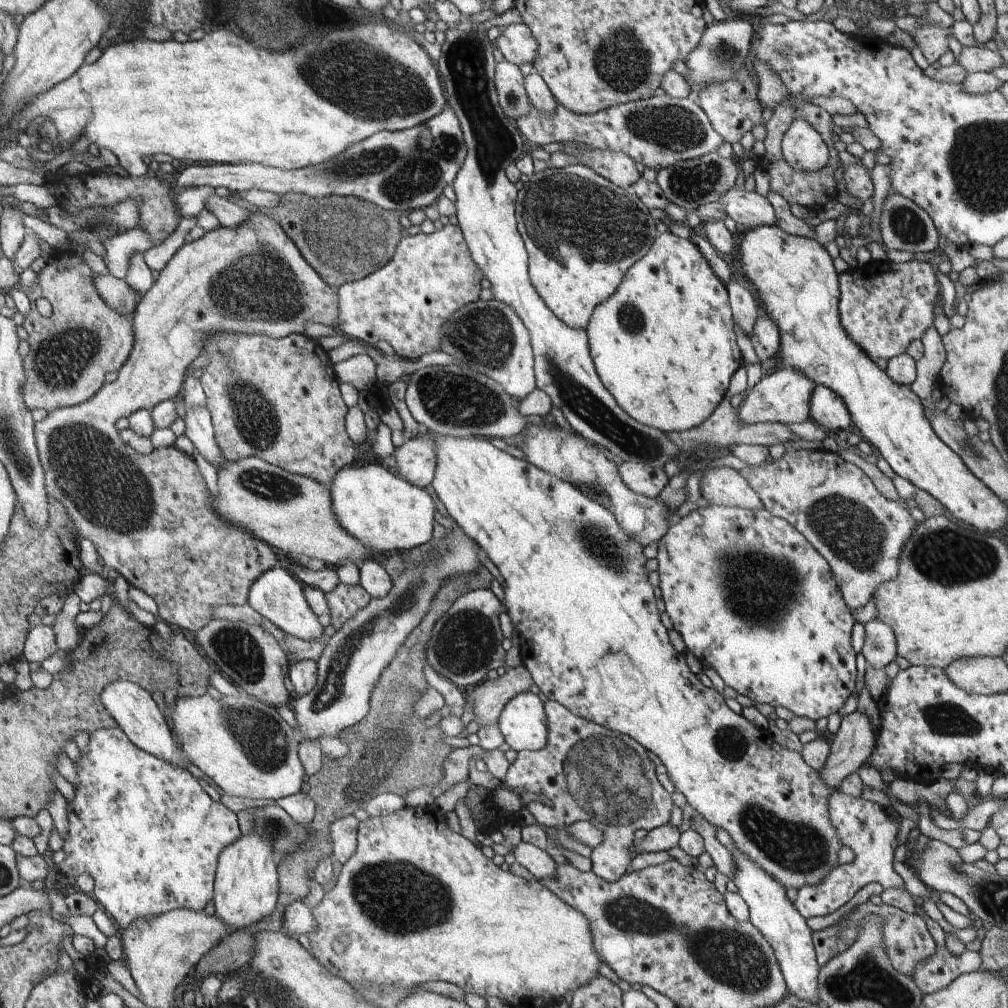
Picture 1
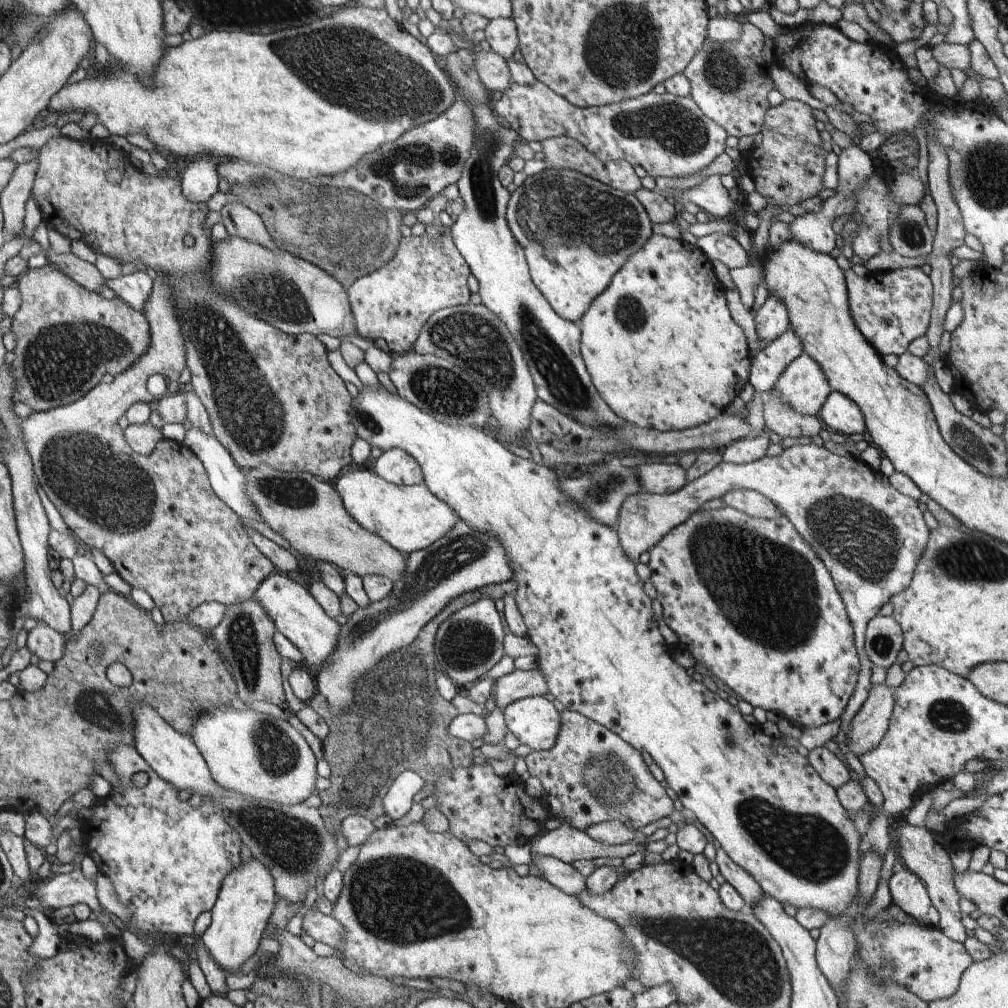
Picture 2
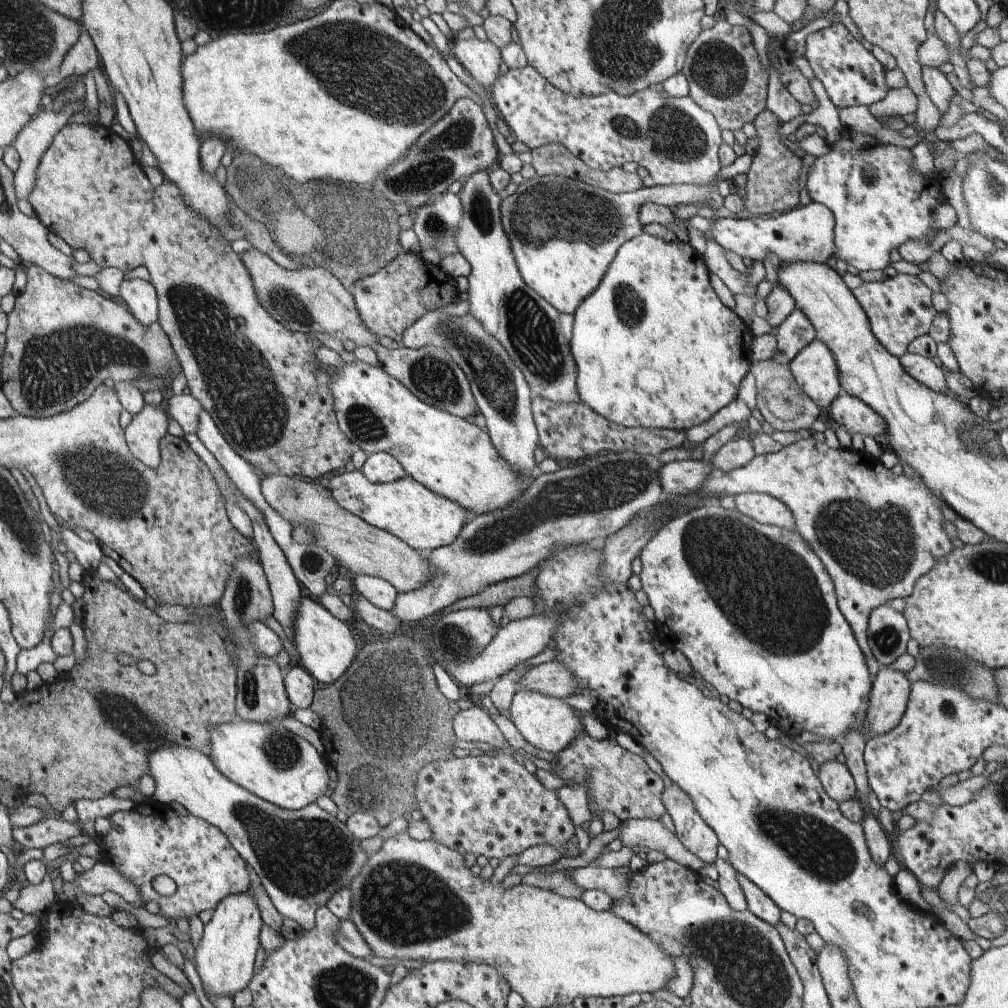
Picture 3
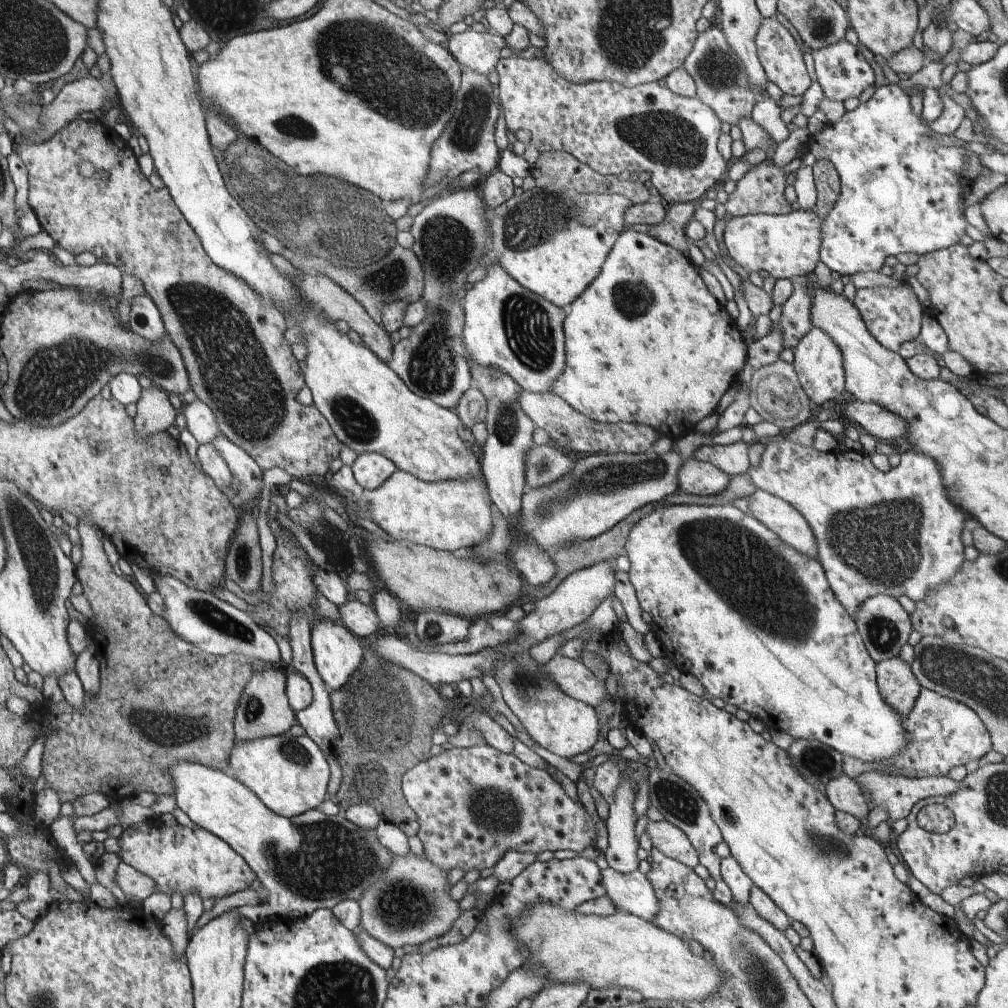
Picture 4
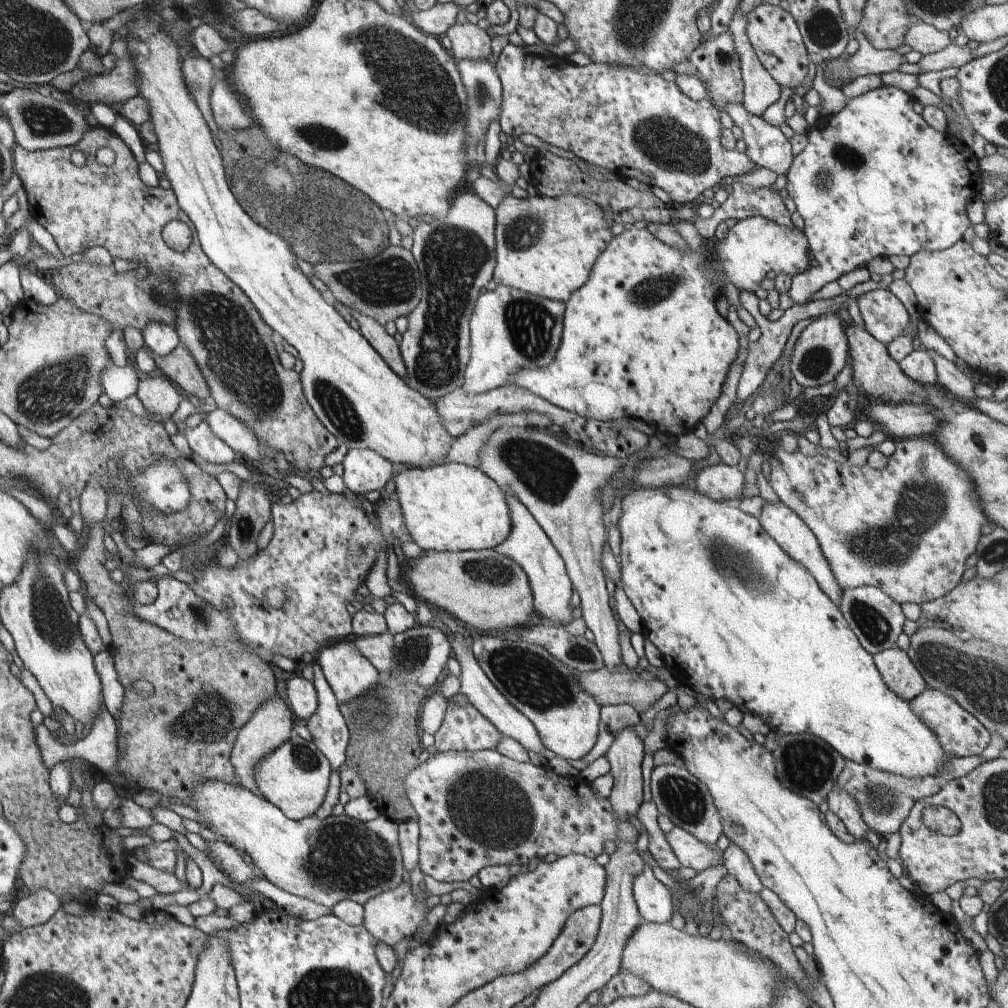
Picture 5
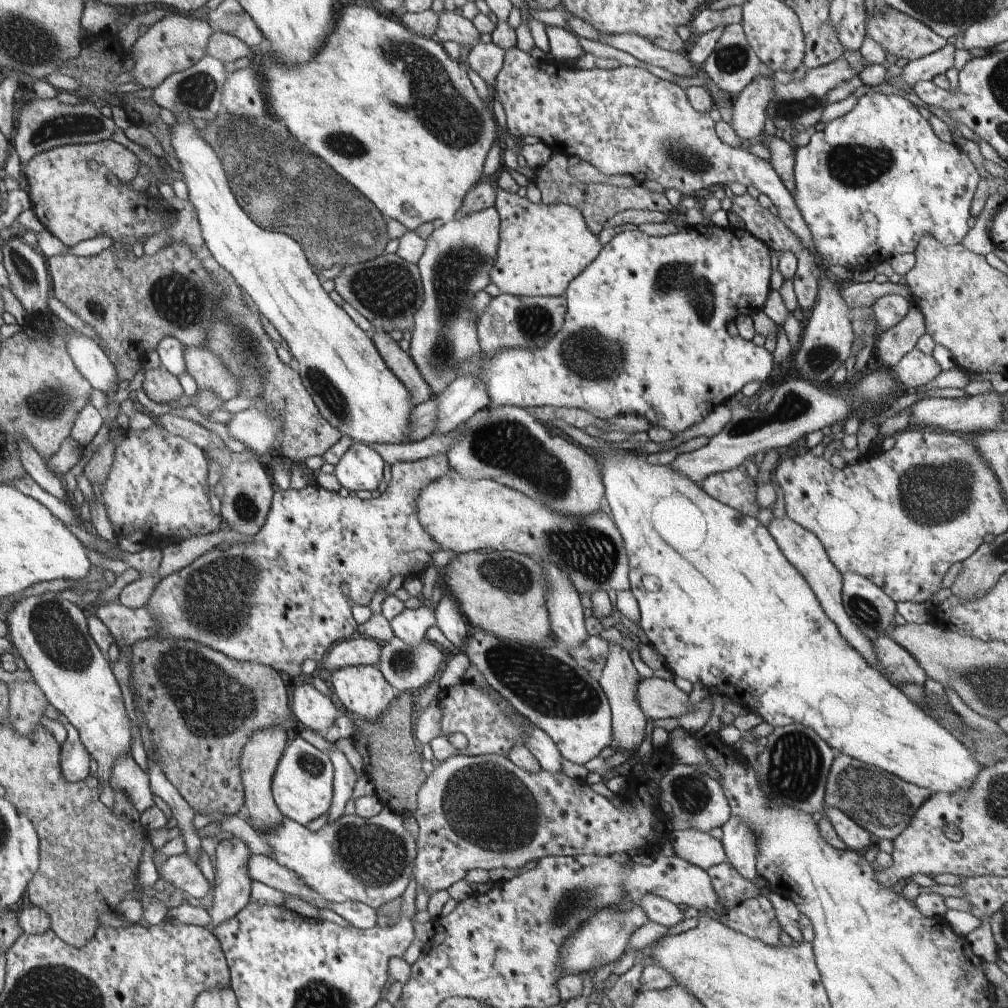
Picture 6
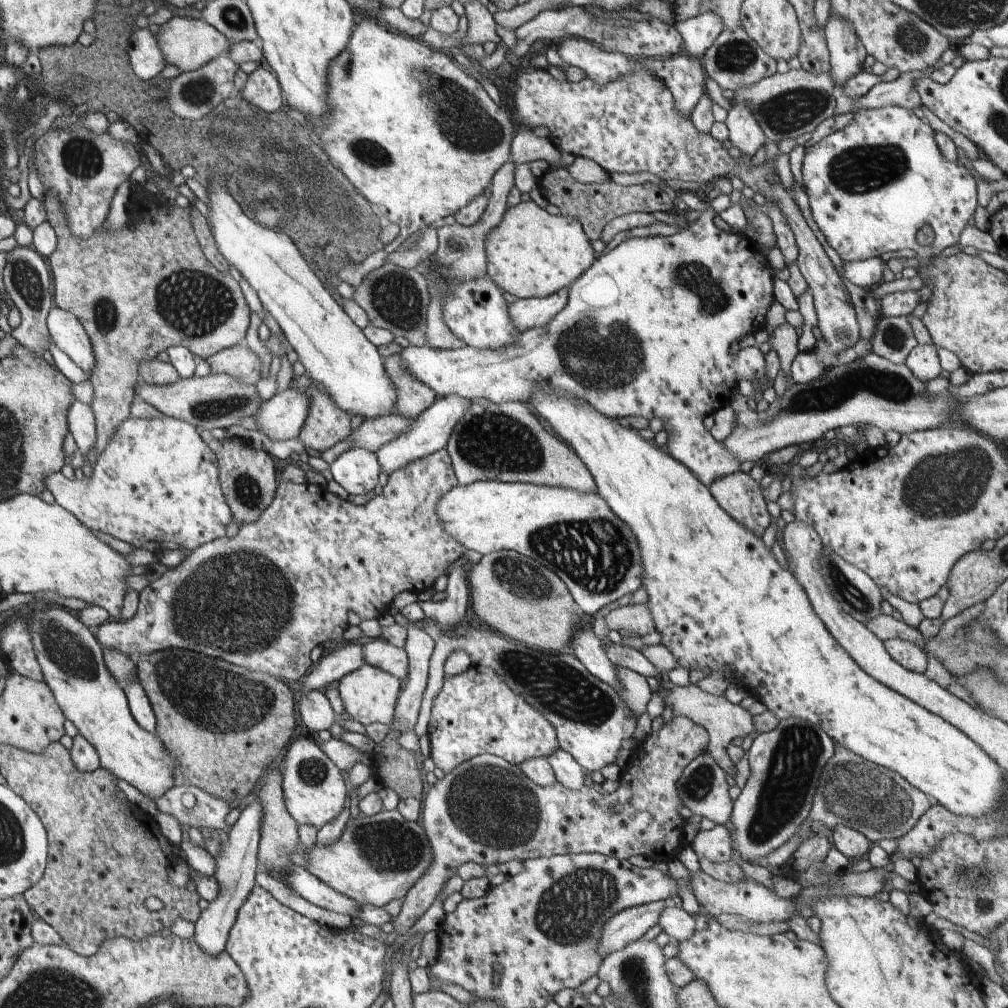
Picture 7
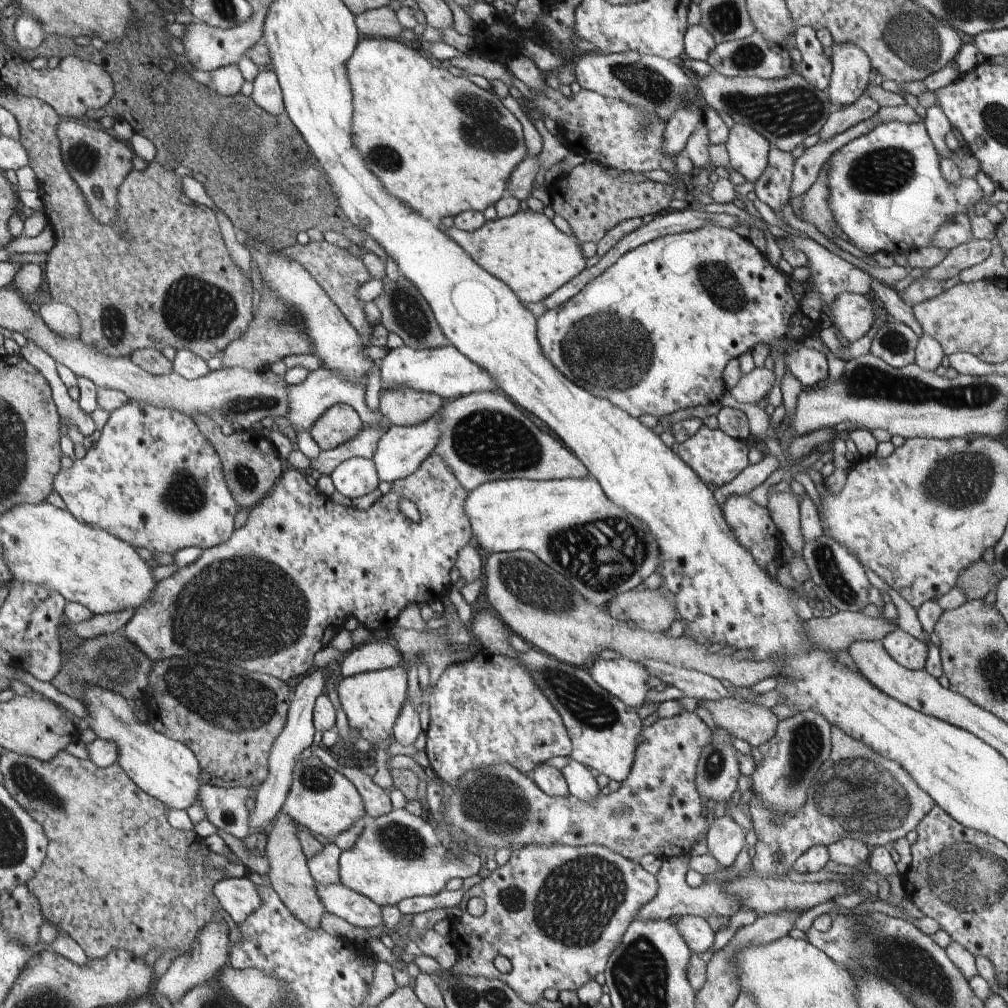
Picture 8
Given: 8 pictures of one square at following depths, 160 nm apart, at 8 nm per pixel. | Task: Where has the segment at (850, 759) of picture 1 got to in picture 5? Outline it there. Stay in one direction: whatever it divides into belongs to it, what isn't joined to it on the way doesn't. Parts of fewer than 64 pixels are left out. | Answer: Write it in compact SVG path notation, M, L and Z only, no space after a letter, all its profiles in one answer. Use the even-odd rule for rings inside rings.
M896 646L875 654L873 659L886 686L902 700L910 702L927 689L926 681L906 651Z

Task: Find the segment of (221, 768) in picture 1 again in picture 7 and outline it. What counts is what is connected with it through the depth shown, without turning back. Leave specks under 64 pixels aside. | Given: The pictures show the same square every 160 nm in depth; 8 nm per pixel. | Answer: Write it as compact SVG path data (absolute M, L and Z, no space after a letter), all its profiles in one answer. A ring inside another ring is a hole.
M302 736L287 747L285 768L281 773L282 788L289 813L298 826L312 825L320 828L342 814L348 800L348 790L342 771L318 746L314 736Z

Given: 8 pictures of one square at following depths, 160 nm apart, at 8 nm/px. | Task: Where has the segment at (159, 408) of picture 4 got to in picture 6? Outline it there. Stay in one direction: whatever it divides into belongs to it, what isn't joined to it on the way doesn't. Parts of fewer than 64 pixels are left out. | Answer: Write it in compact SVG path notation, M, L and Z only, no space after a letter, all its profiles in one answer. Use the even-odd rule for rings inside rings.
M163 366L146 369L142 389L152 402L158 404L172 405L183 395L178 377L170 374Z

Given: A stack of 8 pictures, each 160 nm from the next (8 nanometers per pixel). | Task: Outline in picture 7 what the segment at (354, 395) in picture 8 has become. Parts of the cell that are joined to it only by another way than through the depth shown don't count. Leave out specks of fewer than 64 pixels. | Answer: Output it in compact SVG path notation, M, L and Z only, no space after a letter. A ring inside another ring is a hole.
M288 388L262 402L254 413L256 424L272 440L288 440L299 436L309 409L309 395Z

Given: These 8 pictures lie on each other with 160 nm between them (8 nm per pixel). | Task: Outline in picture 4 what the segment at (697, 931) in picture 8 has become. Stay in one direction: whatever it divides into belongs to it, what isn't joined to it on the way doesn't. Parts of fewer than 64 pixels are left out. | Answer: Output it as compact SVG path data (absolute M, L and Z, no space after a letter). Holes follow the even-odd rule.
M610 867L601 872L606 896L617 911L623 911L650 922L654 920L654 916L660 910L660 902L646 874L639 871L622 874Z

